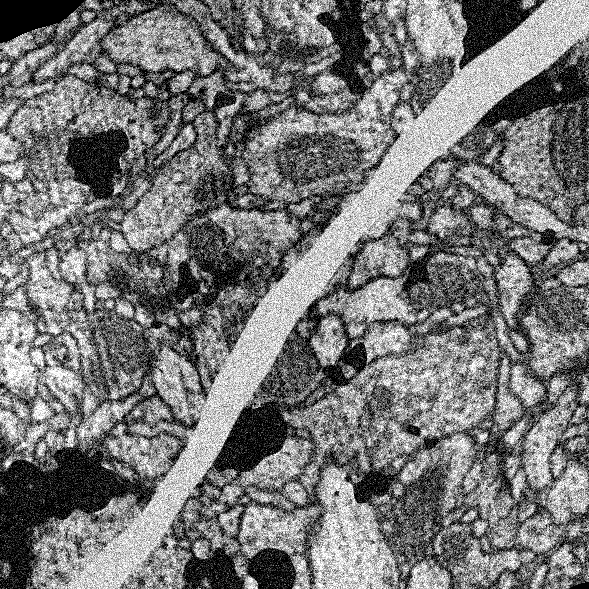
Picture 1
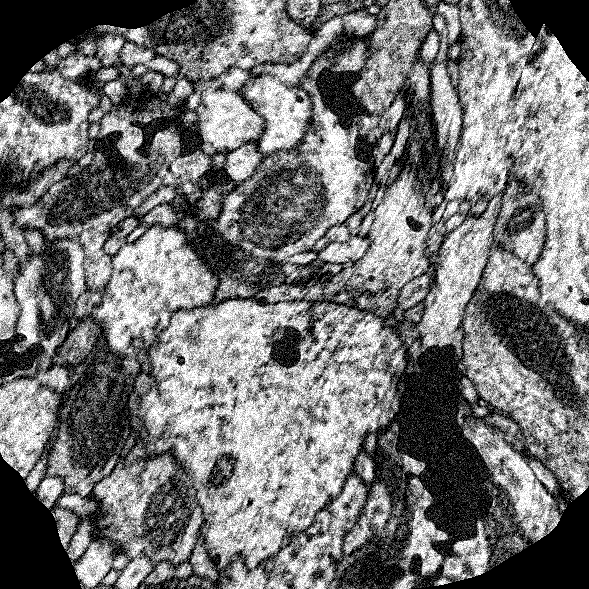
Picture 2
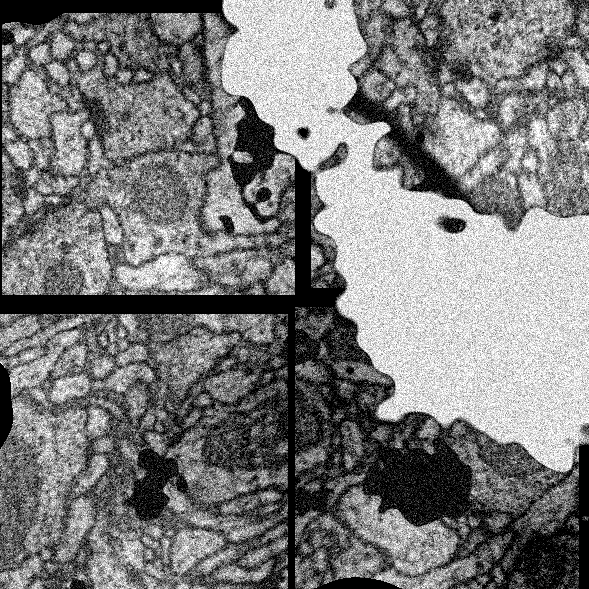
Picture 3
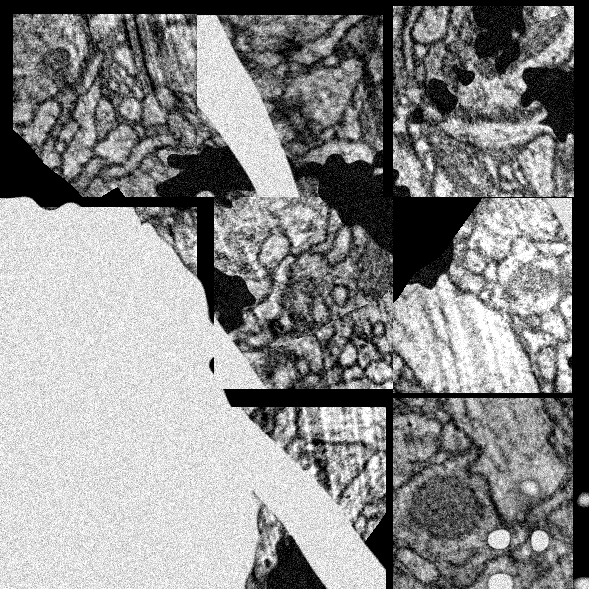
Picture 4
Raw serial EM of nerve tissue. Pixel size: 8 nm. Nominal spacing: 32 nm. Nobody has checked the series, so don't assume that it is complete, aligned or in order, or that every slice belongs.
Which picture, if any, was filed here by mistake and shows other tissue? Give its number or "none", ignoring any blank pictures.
2

